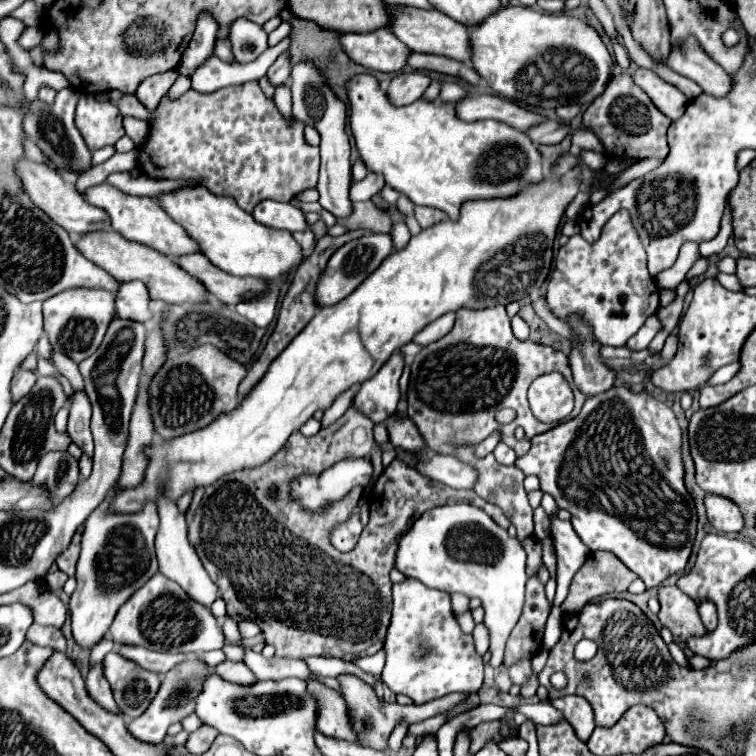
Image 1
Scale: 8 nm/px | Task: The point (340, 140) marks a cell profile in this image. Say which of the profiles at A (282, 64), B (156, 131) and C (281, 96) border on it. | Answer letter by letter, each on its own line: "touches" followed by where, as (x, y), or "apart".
A: touches (290, 74)
B: touches (319, 167)
C: touches (290, 100)

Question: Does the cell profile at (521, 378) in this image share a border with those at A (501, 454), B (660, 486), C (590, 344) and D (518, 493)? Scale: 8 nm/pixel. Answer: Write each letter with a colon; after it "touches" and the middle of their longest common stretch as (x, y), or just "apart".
A: touches (508, 446)
B: touches (534, 436)
C: touches (573, 377)
D: touches (462, 443)

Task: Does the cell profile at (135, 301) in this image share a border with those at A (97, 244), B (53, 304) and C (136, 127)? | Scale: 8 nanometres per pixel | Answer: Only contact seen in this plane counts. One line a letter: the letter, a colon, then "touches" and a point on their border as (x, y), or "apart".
A: touches (143, 284)
B: touches (114, 305)
C: apart

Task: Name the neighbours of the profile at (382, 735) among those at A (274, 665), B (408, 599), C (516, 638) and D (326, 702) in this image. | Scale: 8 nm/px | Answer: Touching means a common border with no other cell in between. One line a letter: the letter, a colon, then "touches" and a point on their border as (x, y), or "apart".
A: touches (338, 684)
B: touches (441, 696)
C: apart
D: touches (348, 715)

